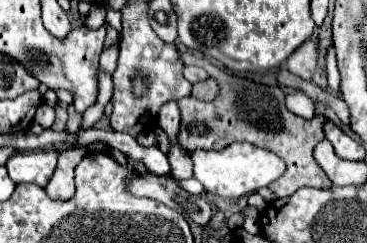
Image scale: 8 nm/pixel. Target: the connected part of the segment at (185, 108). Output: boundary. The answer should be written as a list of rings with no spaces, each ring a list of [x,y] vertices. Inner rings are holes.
[[[181,55],[185,63],[189,65],[199,65],[203,67],[209,77],[213,77],[219,85],[217,99],[211,103],[197,101],[193,97],[179,99],[179,109],[181,109],[181,129],[179,129],[179,143],[185,151],[193,149],[213,149],[219,151],[235,141],[247,141],[255,147],[267,149],[275,155],[279,155],[287,169],[285,173],[269,185],[269,189],[277,197],[289,197],[301,187],[315,187],[315,189],[327,189],[329,179],[325,171],[319,167],[319,163],[313,157],[313,149],[319,141],[325,139],[323,127],[327,117],[325,115],[315,115],[313,119],[301,119],[293,115],[287,105],[285,105],[285,93],[277,85],[261,85],[255,81],[249,81],[245,77],[235,77],[229,75],[221,69],[217,69],[209,59],[199,57],[199,55]]]

